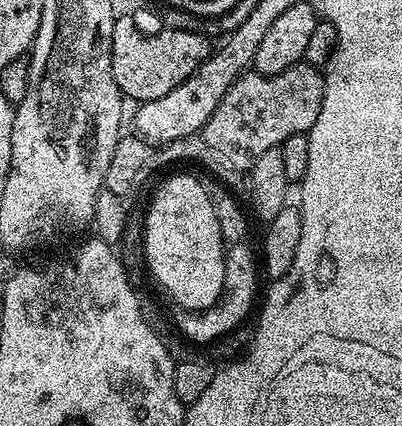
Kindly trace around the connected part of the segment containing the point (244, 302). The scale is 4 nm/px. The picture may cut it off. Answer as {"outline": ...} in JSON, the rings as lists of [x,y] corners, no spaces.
{"outline":[[[247,241],[230,244],[224,252],[225,285],[222,287],[221,297],[213,306],[205,311],[189,311],[176,306],[172,308],[178,329],[189,340],[195,343],[211,343],[237,328],[248,315],[255,299],[259,275],[261,279],[256,250],[254,253],[249,244]]]}

